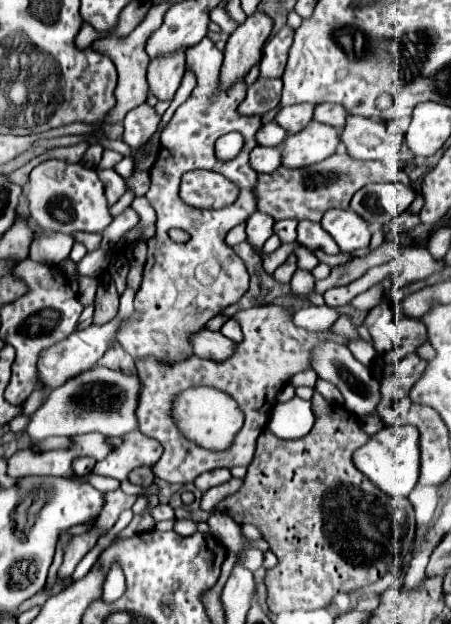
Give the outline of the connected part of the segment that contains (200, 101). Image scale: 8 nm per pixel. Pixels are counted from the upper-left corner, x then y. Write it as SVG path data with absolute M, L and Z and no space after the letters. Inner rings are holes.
M206 35L198 45L186 49L186 67L196 75L196 87L190 93L190 97L176 109L172 121L168 123L168 127L164 129L162 137L160 137L160 153L158 159L154 161L152 169L150 169L150 189L146 193L146 199L150 201L150 205L156 211L156 235L148 241L148 261L144 265L144 279L142 285L136 293L136 313L134 317L126 323L126 327L120 329L118 333L118 343L132 355L132 357L144 357L144 355L154 355L156 359L162 361L180 361L188 355L192 355L188 337L190 333L200 331L208 319L212 319L214 315L218 315L224 307L238 303L240 297L246 293L248 289L248 271L242 263L242 259L232 251L232 247L228 247L224 243L226 233L244 223L246 217L256 209L256 197L254 197L254 185L258 181L258 173L250 167L248 155L250 151L258 145L256 143L256 133L262 127L260 117L244 117L236 113L238 103L246 97L246 85L244 79L236 81L228 91L220 91L218 89L218 73L220 73L220 65L222 65L222 51L214 45L214 41ZM230 131L238 131L244 135L244 149L240 151L240 155L232 161L218 161L214 157L214 143L218 137L230 133ZM190 169L210 169L216 173L226 175L230 181L234 181L240 187L240 197L236 199L236 203L232 203L230 207L222 209L222 211L198 211L194 207L188 207L182 203L180 195L178 195L178 187L180 187L180 179L186 171ZM170 227L178 227L182 231L186 231L190 235L190 241L186 243L174 243L168 237L168 229Z

